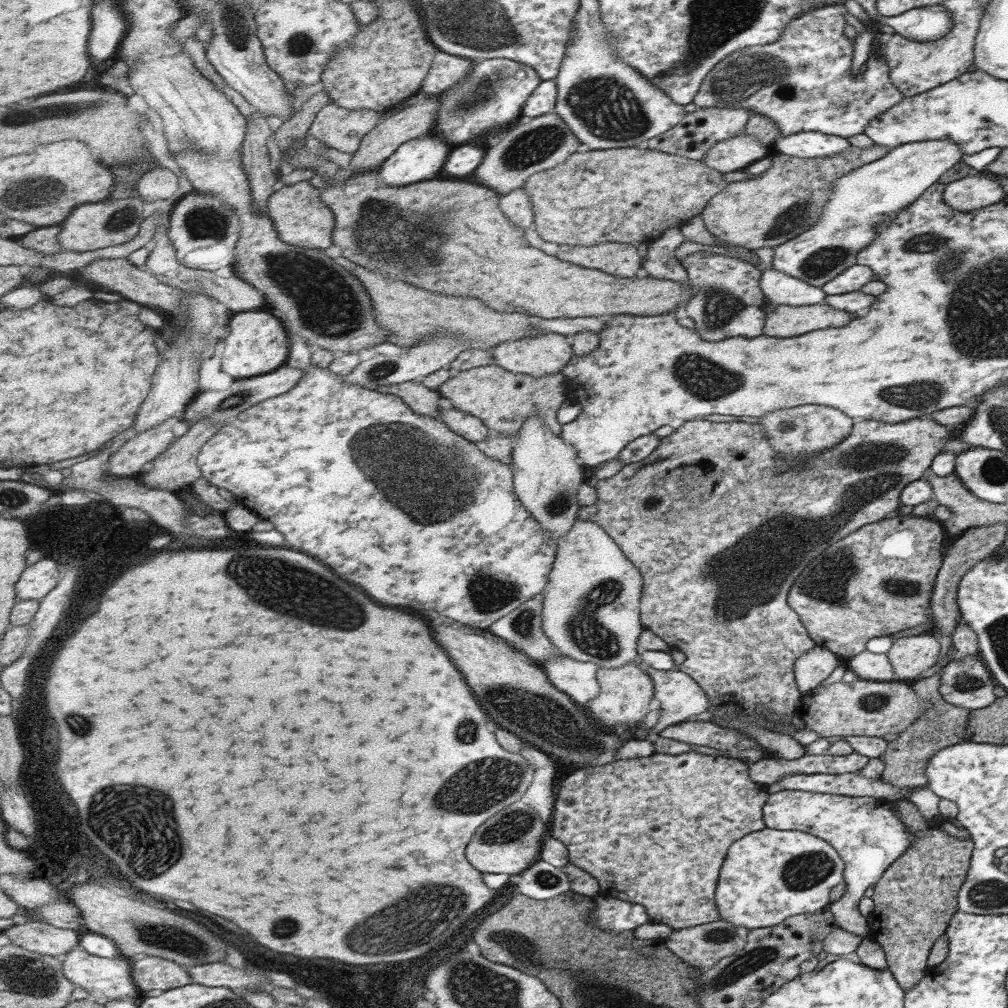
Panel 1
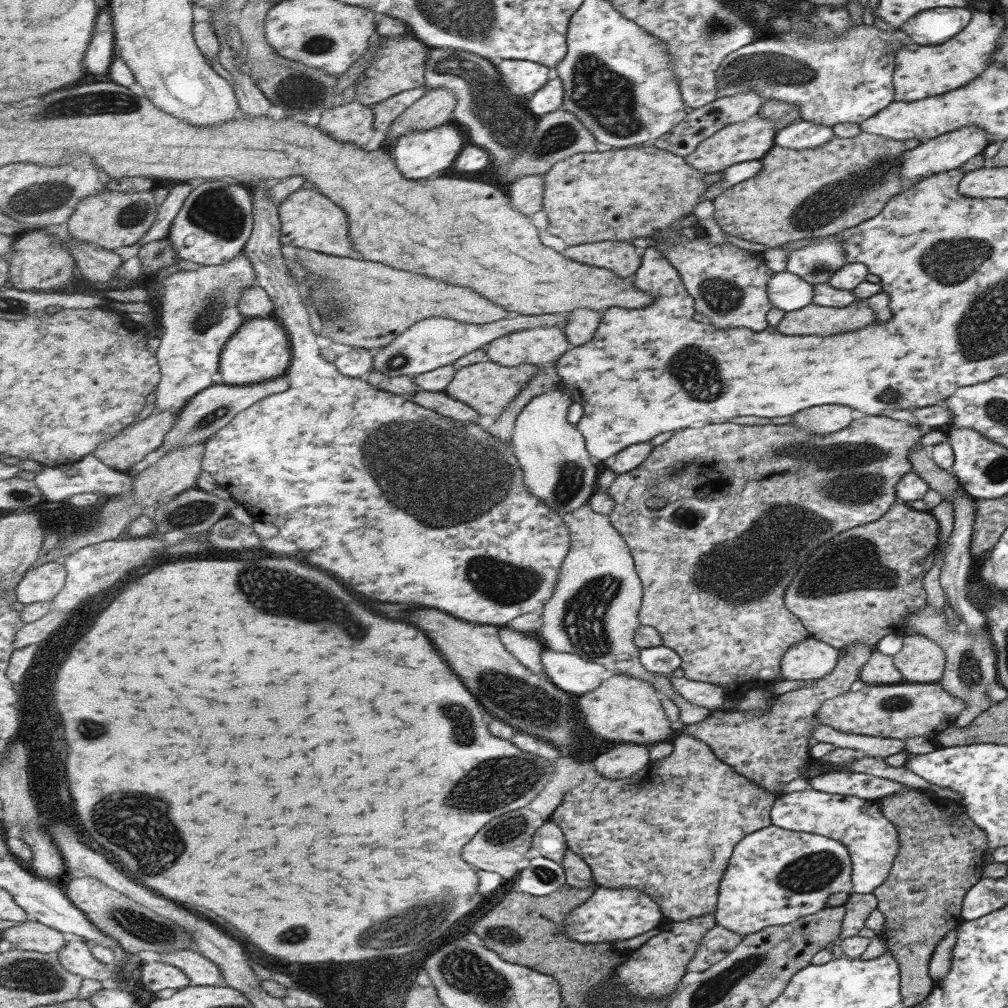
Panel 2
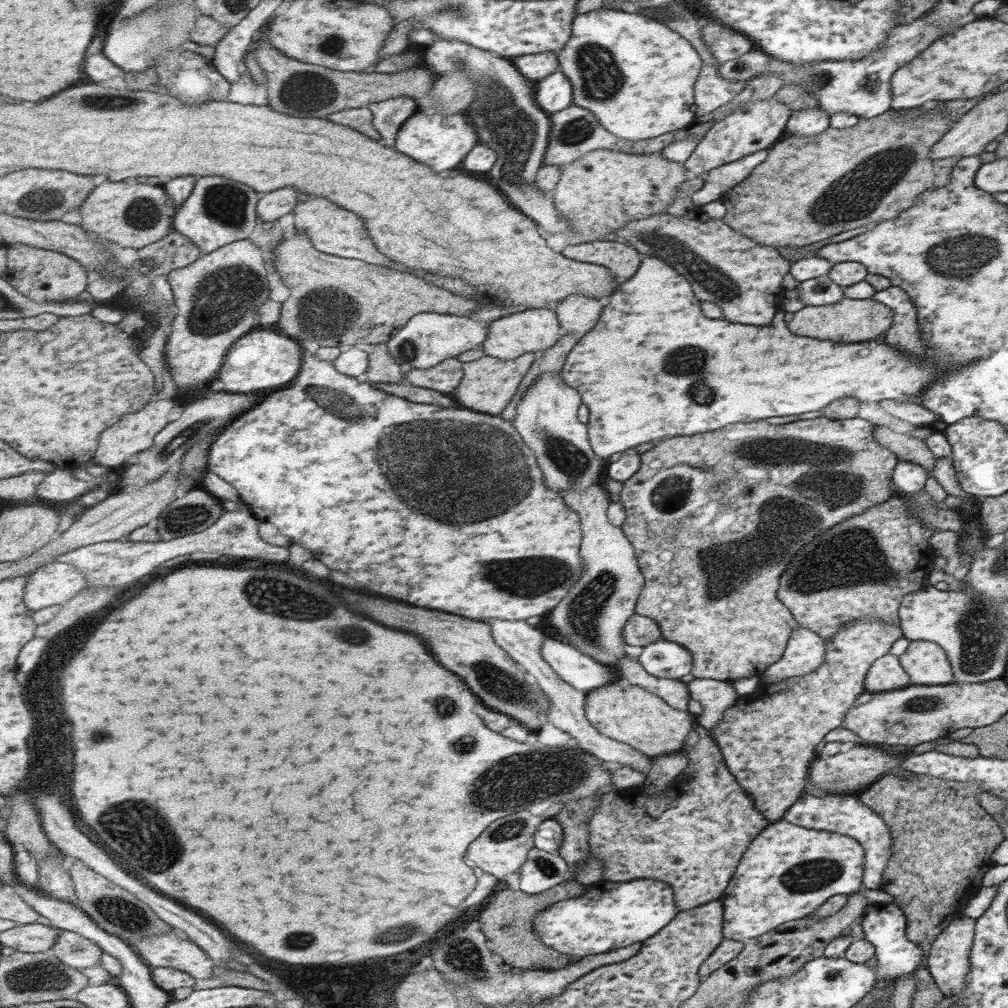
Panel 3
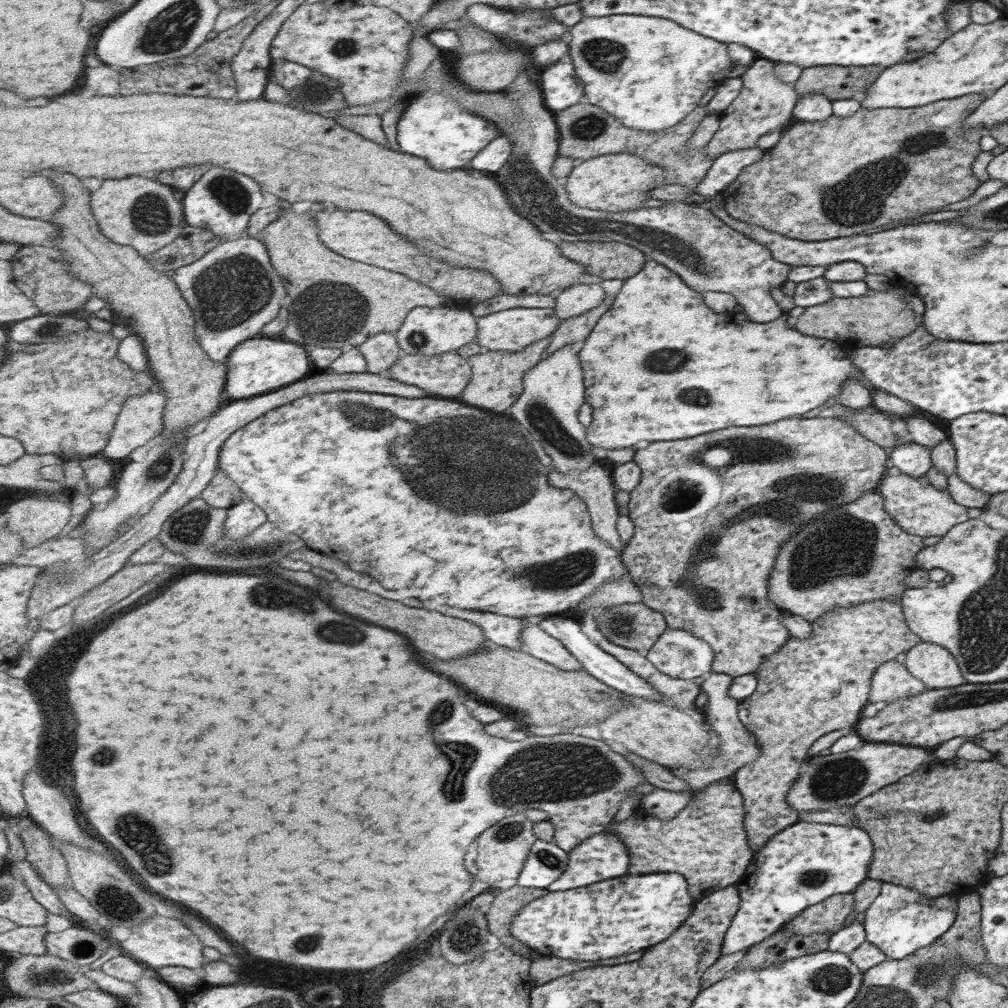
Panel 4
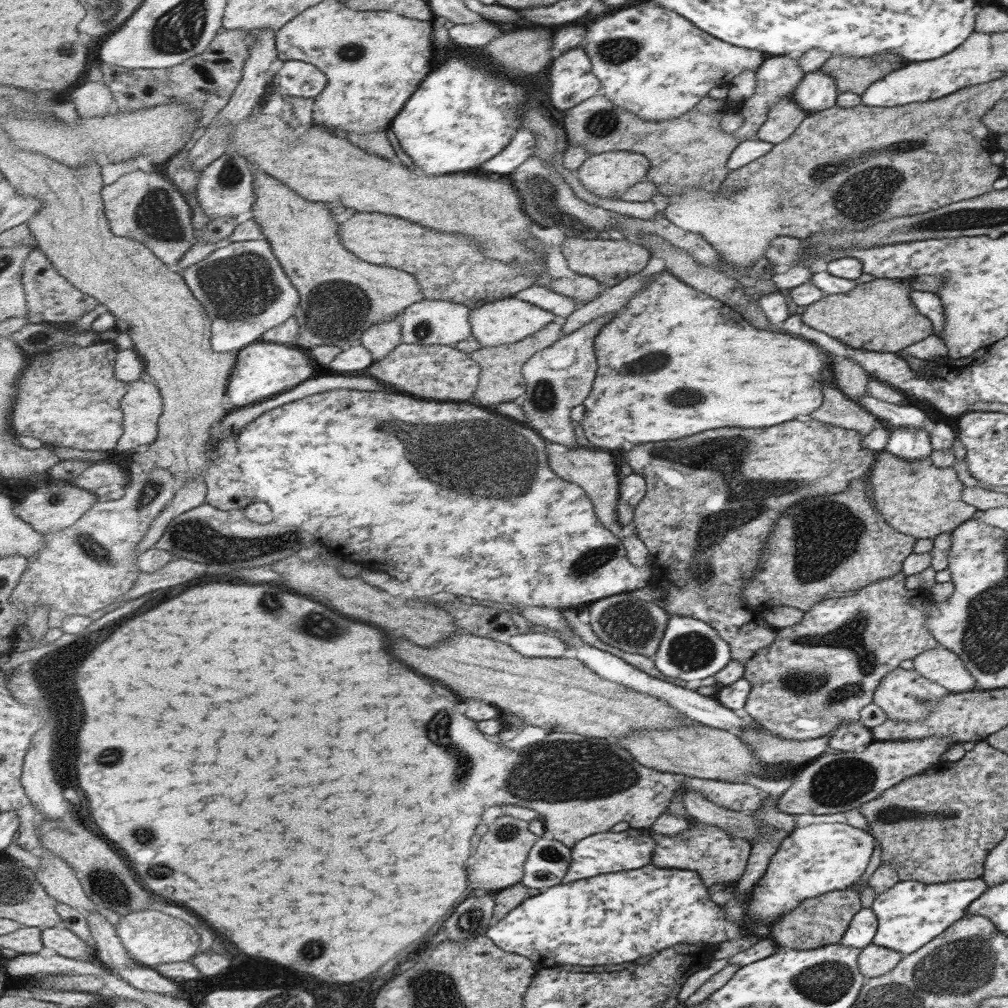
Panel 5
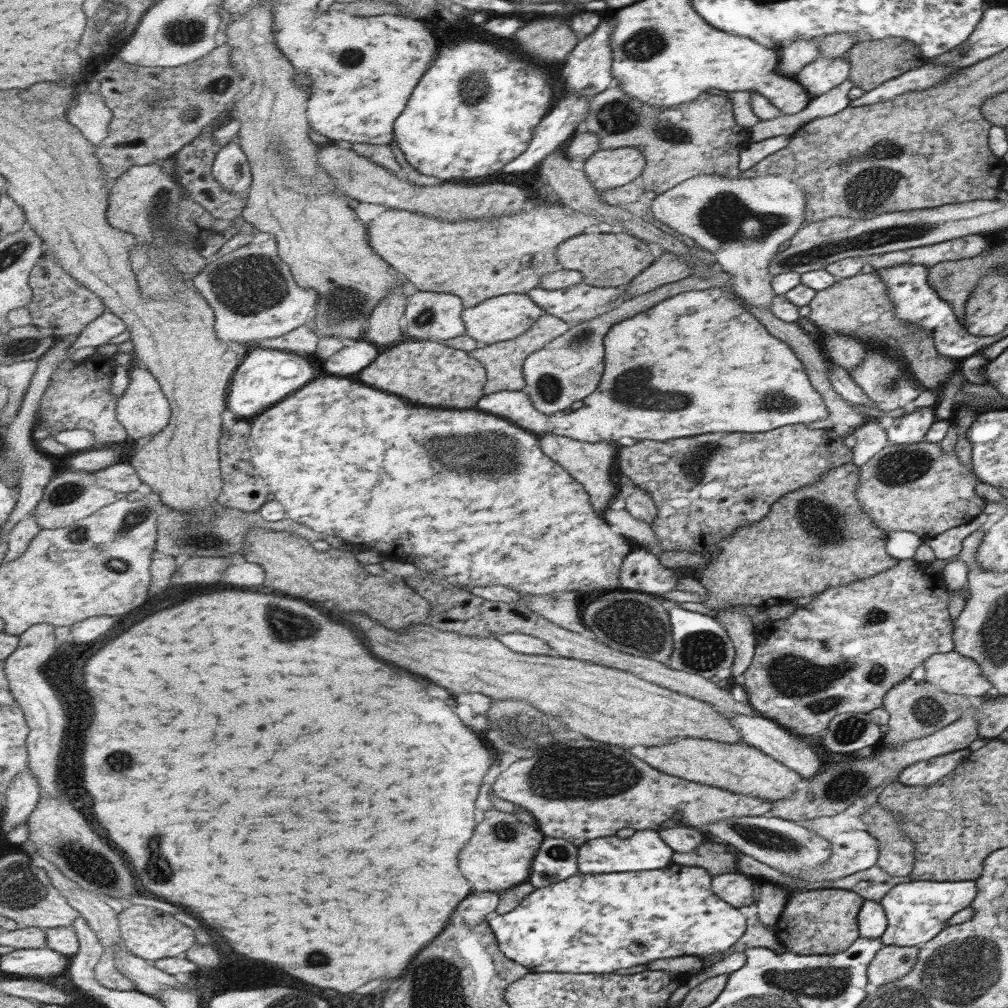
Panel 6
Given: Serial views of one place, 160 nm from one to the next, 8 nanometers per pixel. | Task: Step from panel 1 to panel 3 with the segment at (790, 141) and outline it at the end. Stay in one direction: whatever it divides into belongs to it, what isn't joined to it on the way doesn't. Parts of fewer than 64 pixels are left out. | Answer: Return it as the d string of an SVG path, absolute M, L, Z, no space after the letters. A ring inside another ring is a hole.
M817 107L792 112L787 119L783 137L815 136L828 127L828 118Z

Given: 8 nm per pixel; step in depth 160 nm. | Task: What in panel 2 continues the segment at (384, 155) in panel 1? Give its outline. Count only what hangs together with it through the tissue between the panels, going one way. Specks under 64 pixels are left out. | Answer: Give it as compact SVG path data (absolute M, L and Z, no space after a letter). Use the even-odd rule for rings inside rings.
M449 88L430 89L427 96L419 98L411 108L393 122L380 148L392 150L399 139L407 136L411 131L431 130L455 122L454 111L457 100L459 97Z

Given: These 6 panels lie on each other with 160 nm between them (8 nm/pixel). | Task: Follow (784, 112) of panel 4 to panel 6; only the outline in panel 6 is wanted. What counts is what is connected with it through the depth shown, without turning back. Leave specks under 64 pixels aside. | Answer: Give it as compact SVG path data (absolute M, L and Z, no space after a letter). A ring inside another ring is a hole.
M820 37L799 39L781 47L778 55L779 64L775 72L781 77L794 79L799 69L809 64L820 52L817 43Z

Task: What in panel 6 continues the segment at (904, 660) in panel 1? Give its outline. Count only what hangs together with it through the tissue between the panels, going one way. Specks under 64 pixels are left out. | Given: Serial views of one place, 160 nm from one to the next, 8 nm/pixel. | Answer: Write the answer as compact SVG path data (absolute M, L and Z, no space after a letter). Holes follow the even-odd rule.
M958 652L931 655L922 666L924 680L947 694L977 700L987 696L993 688L982 675L978 661L961 656Z

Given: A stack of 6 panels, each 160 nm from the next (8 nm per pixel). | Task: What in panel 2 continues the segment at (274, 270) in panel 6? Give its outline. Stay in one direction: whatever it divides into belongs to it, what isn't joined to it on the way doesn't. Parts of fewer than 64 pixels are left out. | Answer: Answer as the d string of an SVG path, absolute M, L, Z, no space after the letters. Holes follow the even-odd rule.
M240 257L234 263L180 270L160 282L164 295L160 319L162 337L157 355L162 379L156 388L156 406L152 413L178 413L201 390L215 385L223 349L248 319L241 314L239 301L255 280L258 276L253 261Z

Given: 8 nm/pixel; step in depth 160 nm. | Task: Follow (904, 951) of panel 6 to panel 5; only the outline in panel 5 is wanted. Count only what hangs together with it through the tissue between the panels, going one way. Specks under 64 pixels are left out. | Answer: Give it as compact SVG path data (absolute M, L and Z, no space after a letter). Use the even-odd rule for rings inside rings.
M869 944L860 949L858 968L865 978L886 975L897 966L903 955L890 948Z

